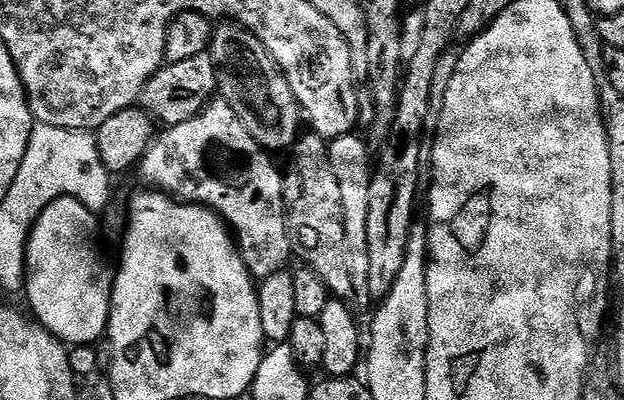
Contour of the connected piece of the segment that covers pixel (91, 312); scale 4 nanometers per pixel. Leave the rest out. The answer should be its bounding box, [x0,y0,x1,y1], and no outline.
[25,197,113,347]

